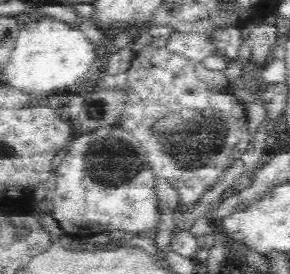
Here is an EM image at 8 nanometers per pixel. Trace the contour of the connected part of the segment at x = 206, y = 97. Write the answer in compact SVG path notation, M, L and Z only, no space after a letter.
M147 45L142 48L137 55L132 59L131 65L127 70L127 77L125 78L125 85L123 86L123 93L125 94L124 108L120 117L120 122L116 125L117 127L123 128L132 135L144 146L147 151L147 166L151 169L154 175L154 179L164 178L166 182L170 182L174 187L174 190L178 192L178 207L188 208L198 203L207 190L210 191L214 184L218 182L218 178L222 176L222 172L226 168L230 167L236 158L240 157L240 154L247 149L248 143L247 137L247 118L246 109L244 106L232 96L232 90L228 90L228 85L220 86L208 86L204 84L196 74L193 63L189 58L184 57L180 52L168 51L168 47Z

